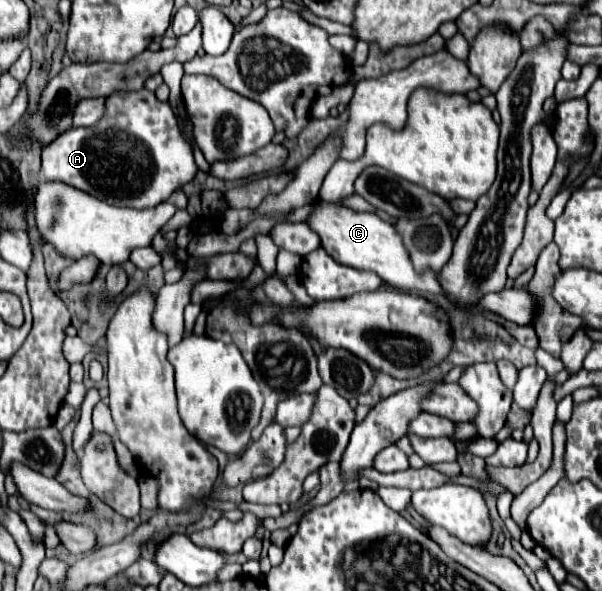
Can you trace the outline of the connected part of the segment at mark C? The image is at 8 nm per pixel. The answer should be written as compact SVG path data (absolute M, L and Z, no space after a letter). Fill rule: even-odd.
M318 201L318 205L312 209L308 221L310 229L314 229L320 237L320 247L336 261L348 267L364 269L376 273L384 283L390 283L400 289L424 289L432 293L442 293L436 273L428 271L422 275L416 275L410 257L406 255L406 249L402 247L402 237L394 231L394 227L388 221L382 221L374 213L360 213L350 207L344 207L340 203L326 203Z

